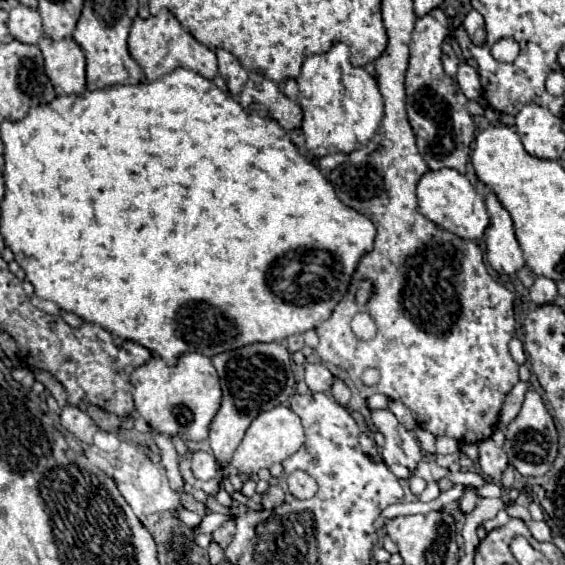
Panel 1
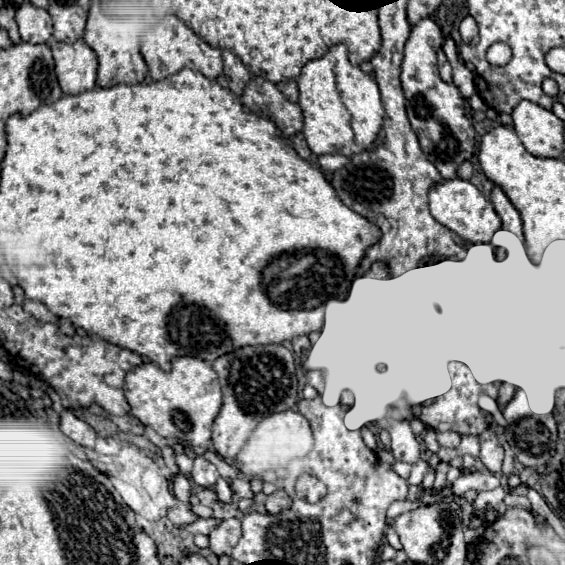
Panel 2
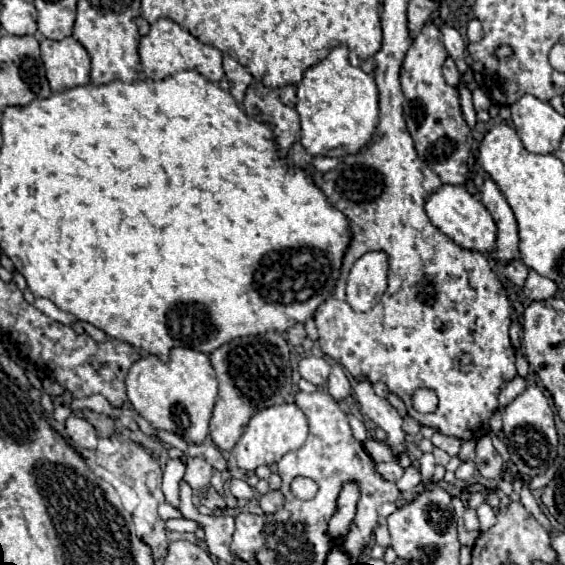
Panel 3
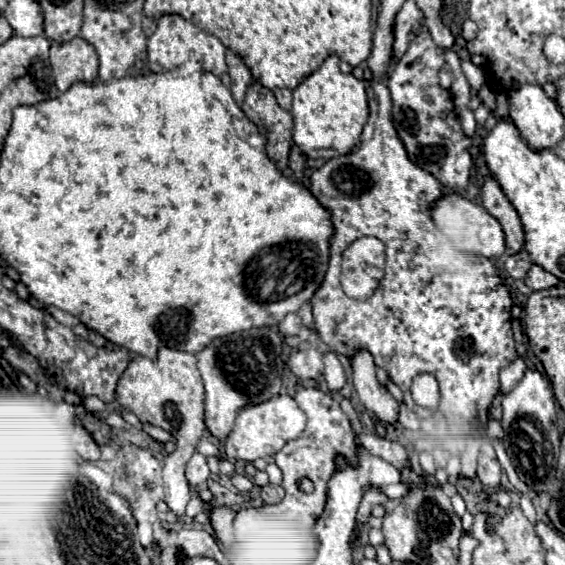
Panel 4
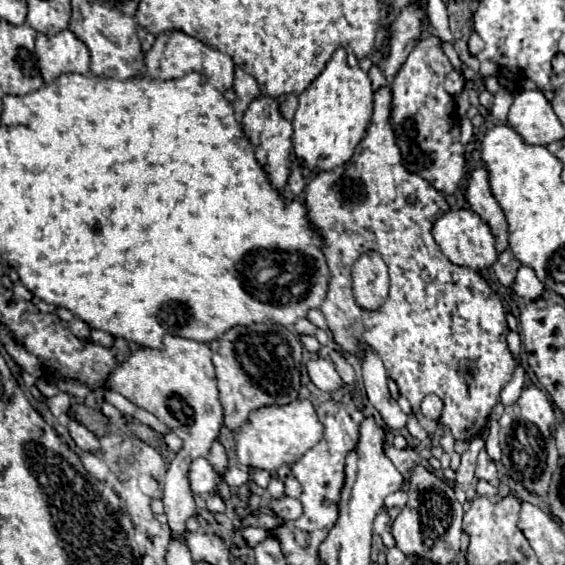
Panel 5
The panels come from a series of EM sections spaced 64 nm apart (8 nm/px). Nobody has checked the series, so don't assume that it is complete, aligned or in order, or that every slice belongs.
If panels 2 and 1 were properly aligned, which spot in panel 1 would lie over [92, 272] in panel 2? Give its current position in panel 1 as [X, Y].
[99, 271]

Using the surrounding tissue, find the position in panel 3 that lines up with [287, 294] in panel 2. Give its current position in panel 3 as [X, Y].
[283, 290]

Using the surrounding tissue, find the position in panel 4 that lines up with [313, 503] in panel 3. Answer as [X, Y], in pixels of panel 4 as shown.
[311, 498]

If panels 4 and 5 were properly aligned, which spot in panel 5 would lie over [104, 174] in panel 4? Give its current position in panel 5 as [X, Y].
[99, 169]

